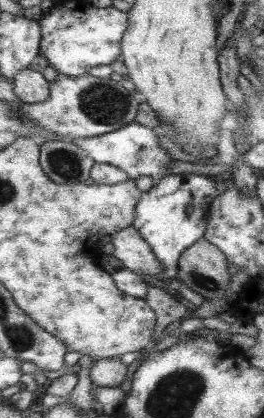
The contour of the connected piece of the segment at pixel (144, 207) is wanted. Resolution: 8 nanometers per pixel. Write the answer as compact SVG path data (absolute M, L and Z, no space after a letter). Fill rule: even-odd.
M193 173L170 174L153 182L152 186L141 193L140 199L135 205L135 216L130 224L141 235L141 238L150 246L151 252L162 264L162 270L157 279L167 283L166 288L171 282L176 281L178 258L180 254L192 244L195 244L203 236L206 229L209 209L213 199L216 197L217 188L215 182L205 175Z

